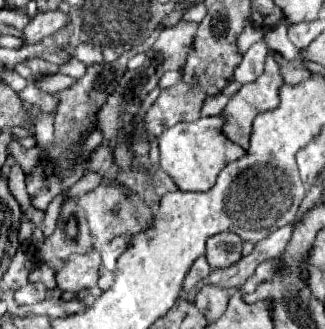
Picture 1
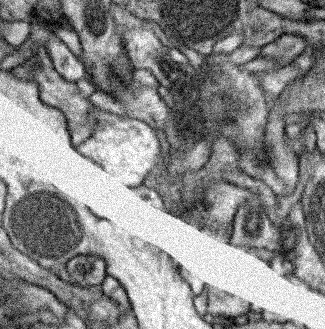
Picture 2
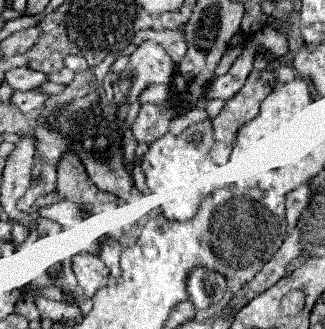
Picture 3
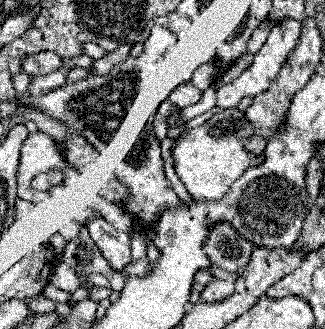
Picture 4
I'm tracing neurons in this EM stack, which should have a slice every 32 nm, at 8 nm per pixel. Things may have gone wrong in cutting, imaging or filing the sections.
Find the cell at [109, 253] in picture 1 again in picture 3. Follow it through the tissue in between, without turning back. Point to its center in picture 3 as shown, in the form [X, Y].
[91, 276]

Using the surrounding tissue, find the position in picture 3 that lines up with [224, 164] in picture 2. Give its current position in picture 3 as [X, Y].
[73, 180]

